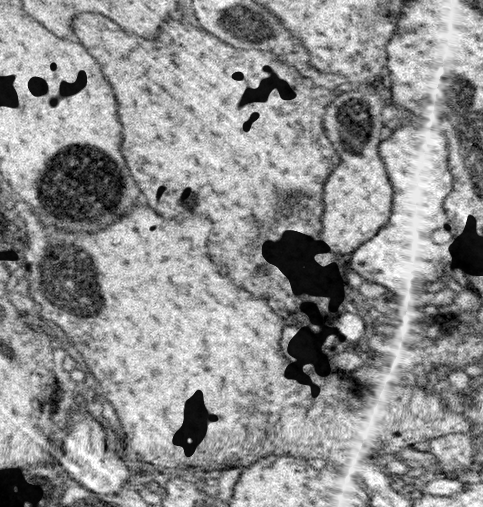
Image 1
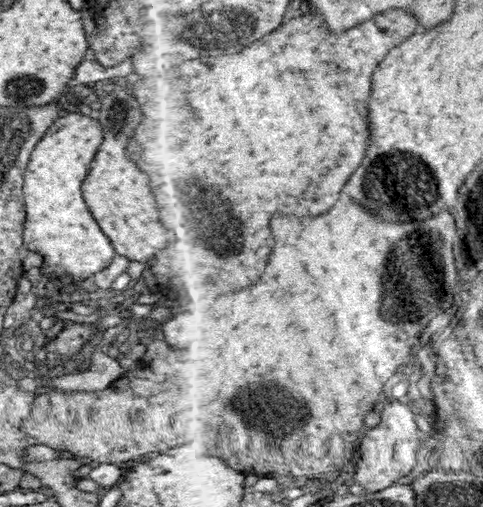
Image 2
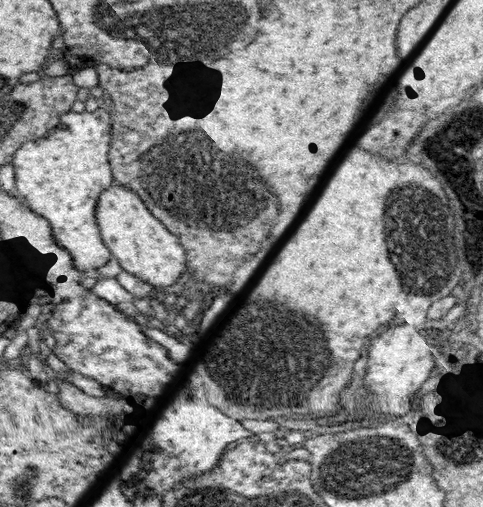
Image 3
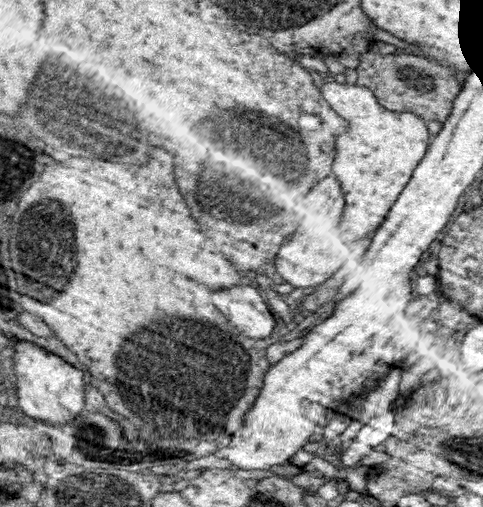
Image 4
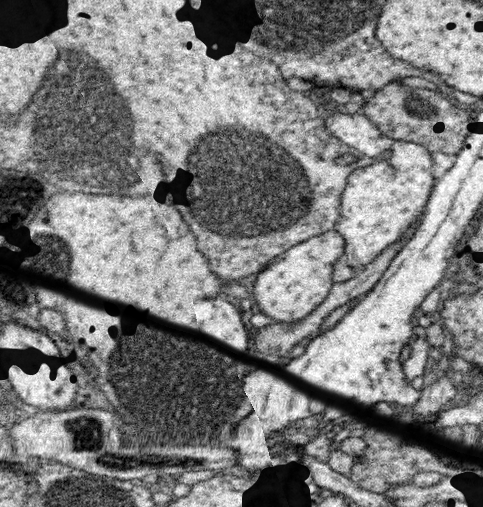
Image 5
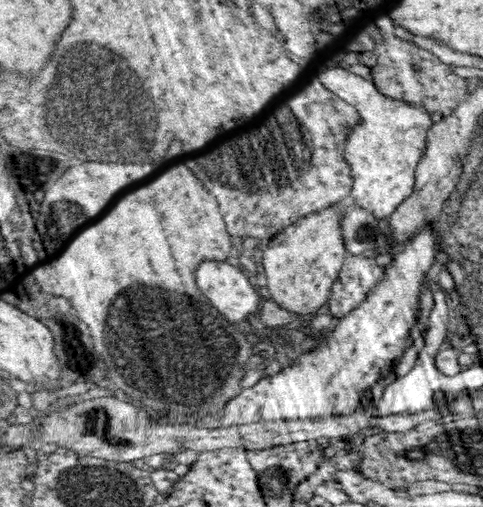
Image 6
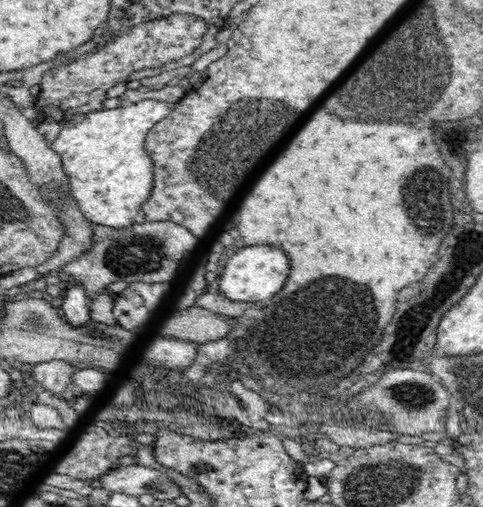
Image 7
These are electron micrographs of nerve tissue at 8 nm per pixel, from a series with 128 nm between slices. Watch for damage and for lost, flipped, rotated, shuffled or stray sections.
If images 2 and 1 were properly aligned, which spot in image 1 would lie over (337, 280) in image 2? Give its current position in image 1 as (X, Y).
(135, 270)

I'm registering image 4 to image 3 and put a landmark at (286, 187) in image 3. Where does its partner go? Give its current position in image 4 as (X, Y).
(196, 168)

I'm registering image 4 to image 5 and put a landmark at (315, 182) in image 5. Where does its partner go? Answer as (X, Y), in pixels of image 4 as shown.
(307, 143)

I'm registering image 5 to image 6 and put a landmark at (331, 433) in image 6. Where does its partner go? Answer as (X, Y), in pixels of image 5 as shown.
(319, 425)

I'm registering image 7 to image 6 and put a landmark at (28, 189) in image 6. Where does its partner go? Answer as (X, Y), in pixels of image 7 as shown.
(461, 159)

